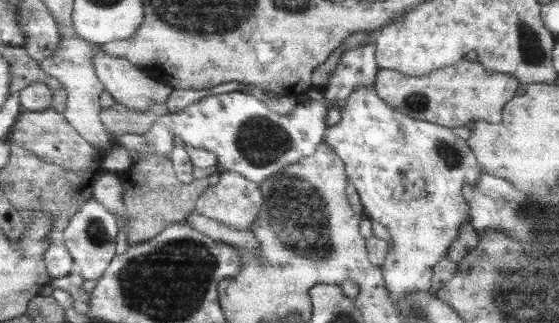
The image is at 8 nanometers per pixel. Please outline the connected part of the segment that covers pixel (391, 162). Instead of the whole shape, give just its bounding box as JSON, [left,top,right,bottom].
[323,85,483,305]

